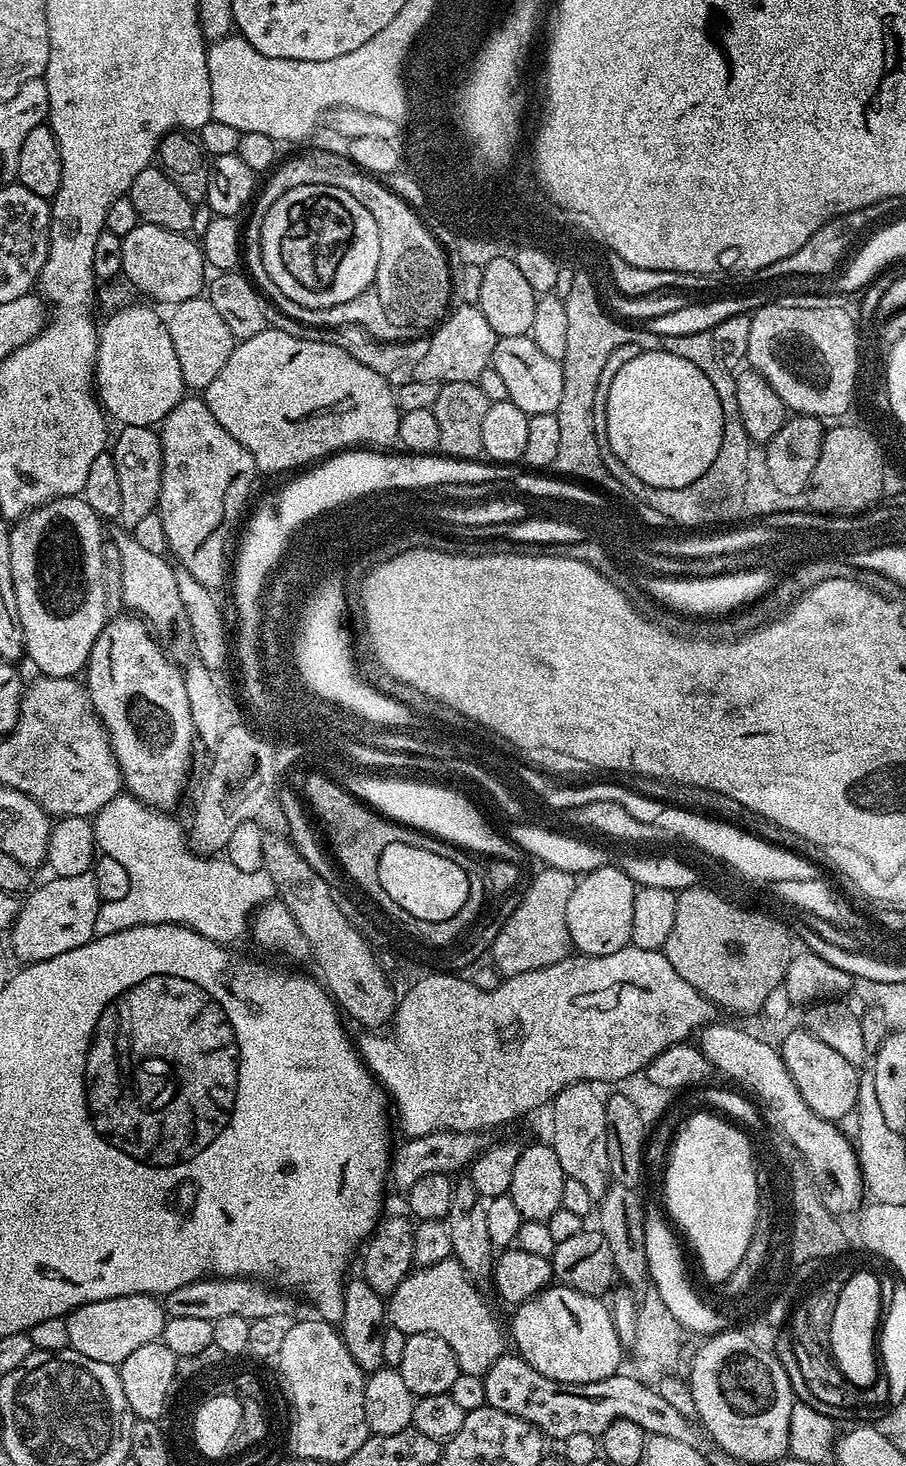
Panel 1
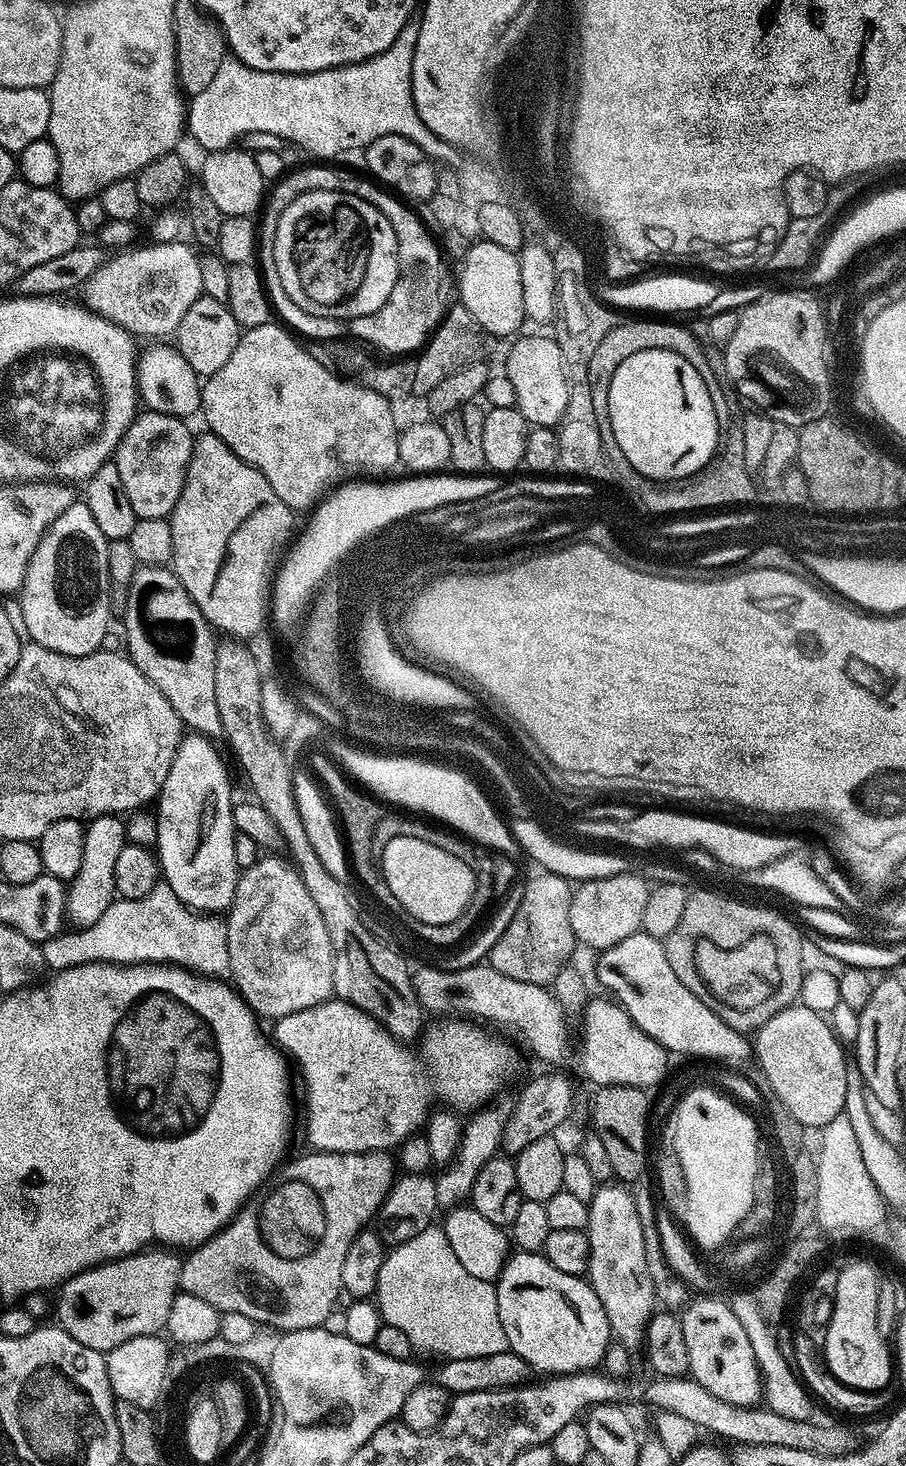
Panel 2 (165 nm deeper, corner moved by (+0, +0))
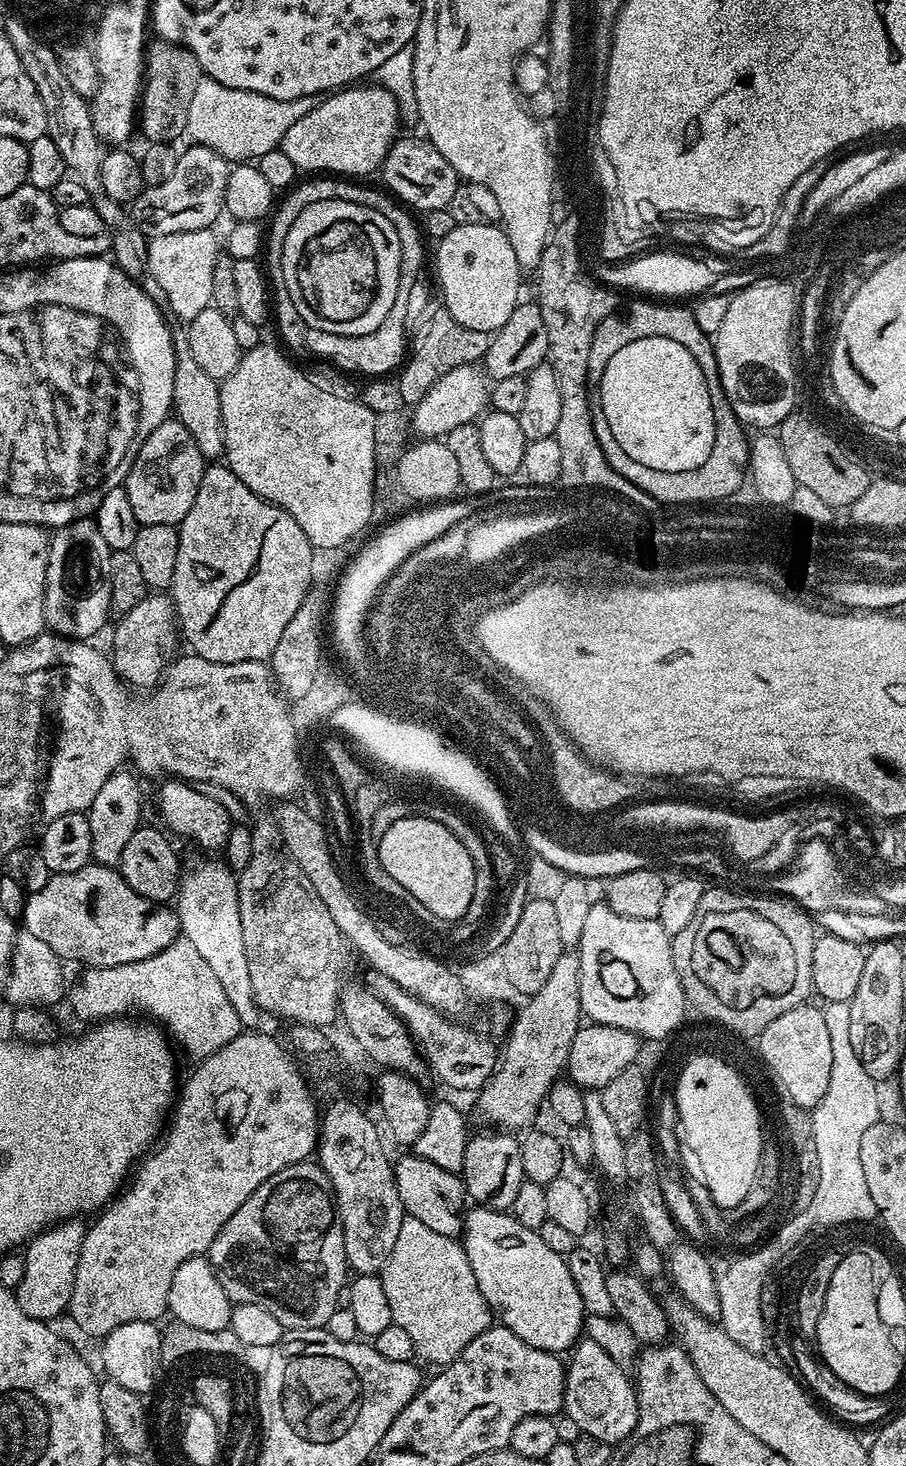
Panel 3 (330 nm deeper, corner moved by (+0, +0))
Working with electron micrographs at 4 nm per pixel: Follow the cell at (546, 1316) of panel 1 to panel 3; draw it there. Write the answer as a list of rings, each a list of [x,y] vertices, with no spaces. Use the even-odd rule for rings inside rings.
[[[472,1206],[464,1213],[464,1230],[462,1233],[464,1253],[470,1262],[470,1270],[474,1272],[474,1282],[478,1282],[478,1290],[482,1290],[482,1298],[486,1298],[495,1319],[503,1327],[514,1330],[522,1342],[532,1348],[564,1354],[571,1349],[584,1331],[586,1313],[582,1298],[578,1298],[578,1290],[574,1286],[574,1278],[570,1278],[568,1261],[565,1257],[554,1254],[546,1242],[542,1242],[539,1231],[522,1226],[508,1212],[495,1212],[483,1206]]]

